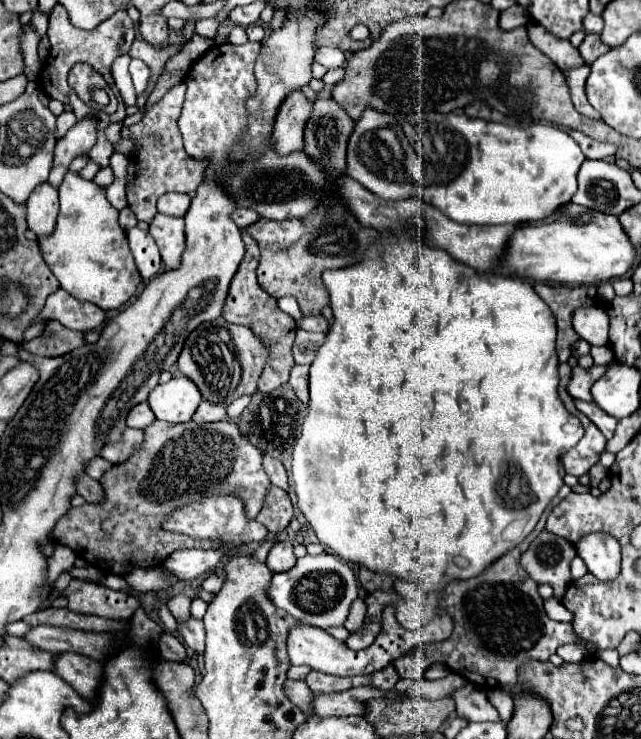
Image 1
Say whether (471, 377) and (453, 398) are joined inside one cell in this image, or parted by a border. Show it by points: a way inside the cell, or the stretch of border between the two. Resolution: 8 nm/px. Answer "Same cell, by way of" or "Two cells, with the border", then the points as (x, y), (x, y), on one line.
Same cell, by way of (453, 381)

